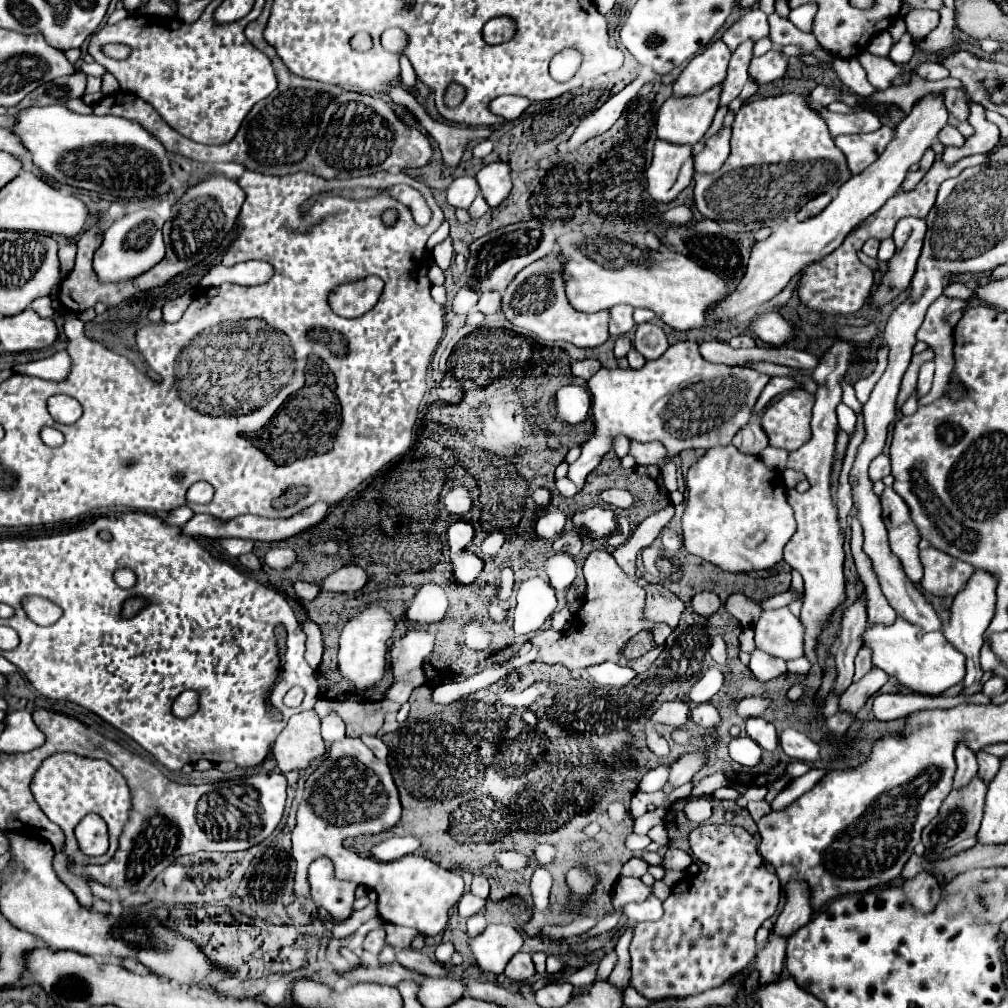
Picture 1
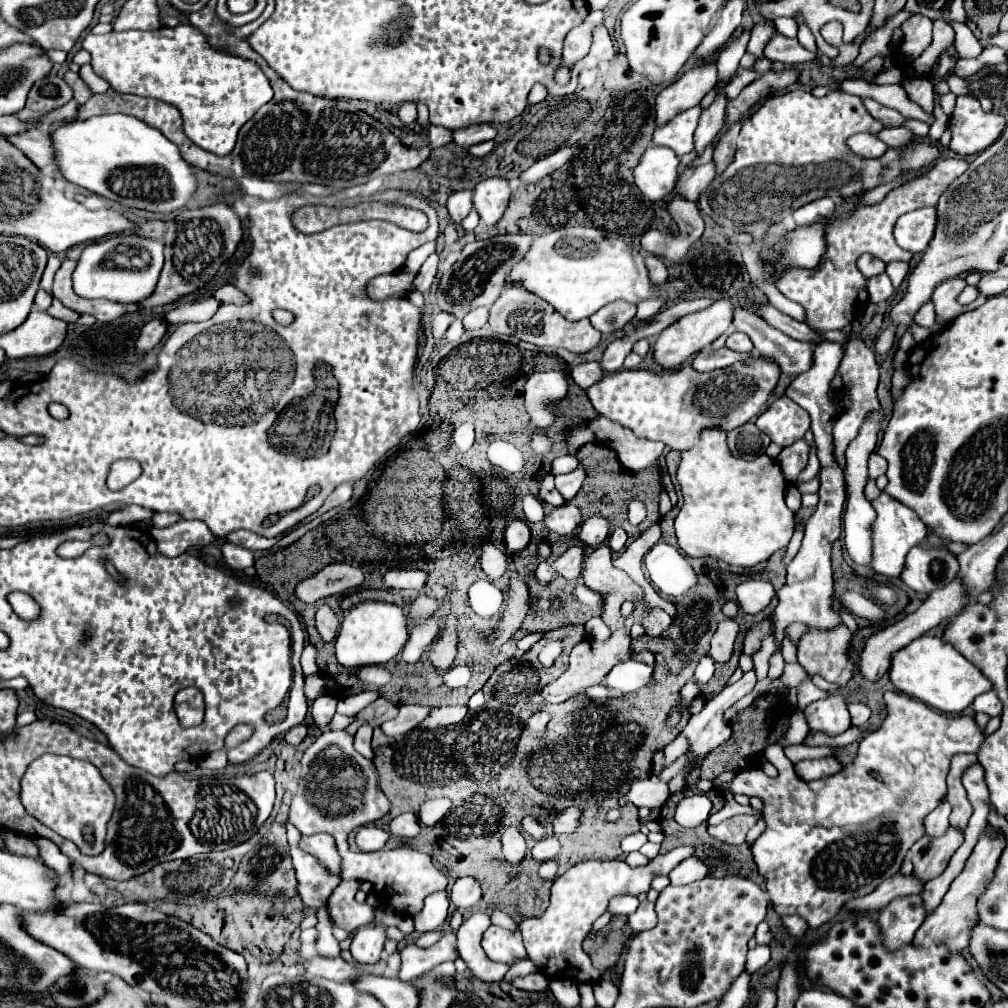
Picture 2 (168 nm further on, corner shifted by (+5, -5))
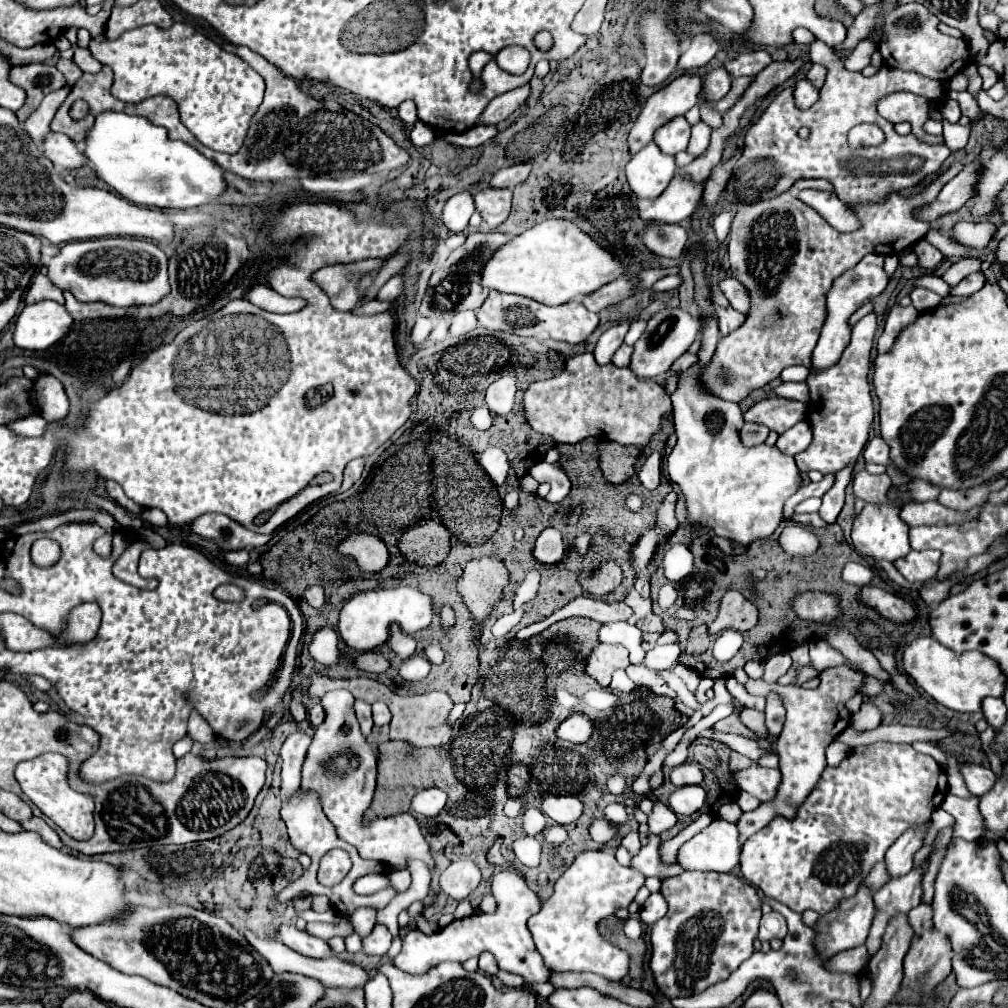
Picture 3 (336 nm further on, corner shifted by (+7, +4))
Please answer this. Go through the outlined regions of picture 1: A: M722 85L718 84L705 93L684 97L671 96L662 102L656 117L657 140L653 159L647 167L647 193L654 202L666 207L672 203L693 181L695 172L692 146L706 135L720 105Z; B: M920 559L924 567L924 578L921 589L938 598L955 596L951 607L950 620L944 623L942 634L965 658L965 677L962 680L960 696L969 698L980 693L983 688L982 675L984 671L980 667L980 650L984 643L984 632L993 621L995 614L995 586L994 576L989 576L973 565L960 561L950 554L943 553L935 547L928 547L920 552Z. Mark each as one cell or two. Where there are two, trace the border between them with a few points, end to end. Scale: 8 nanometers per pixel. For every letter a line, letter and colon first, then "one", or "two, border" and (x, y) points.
A: two, border (657, 138), (675, 142), (692, 145)
B: two, border (975, 568), (974, 572), (955, 596)

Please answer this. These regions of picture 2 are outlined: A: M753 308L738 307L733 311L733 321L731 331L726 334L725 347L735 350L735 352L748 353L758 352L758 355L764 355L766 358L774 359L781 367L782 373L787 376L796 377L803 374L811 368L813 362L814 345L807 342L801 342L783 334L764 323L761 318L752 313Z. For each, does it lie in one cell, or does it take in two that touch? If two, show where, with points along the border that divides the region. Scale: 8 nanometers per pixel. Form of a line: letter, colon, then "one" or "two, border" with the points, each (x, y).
A: two, border (731, 330), (742, 331), (752, 343), (754, 350)

